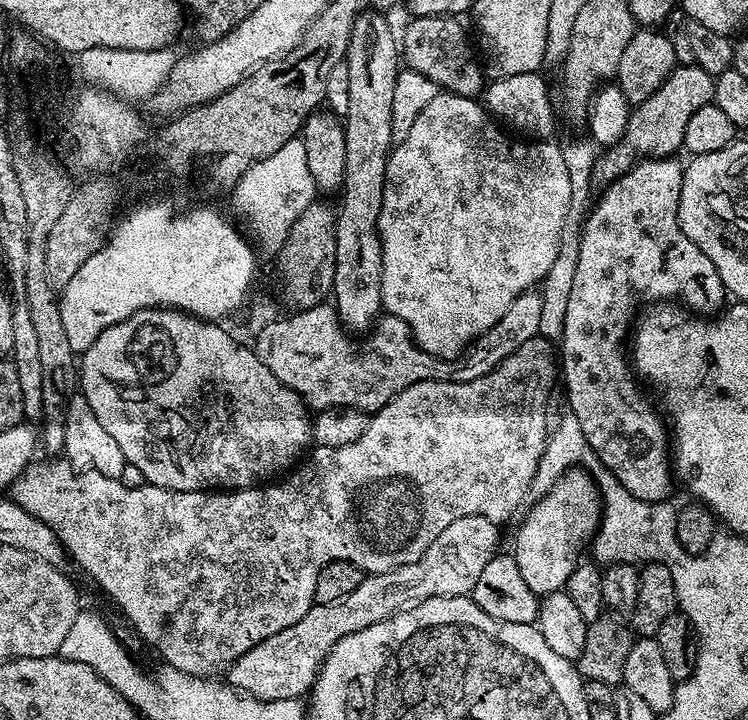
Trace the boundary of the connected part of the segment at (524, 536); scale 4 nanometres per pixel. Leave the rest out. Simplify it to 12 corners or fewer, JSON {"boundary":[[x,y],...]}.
{"boundary":[[575,467],[516,532],[522,582],[561,591],[600,527],[596,481]]}

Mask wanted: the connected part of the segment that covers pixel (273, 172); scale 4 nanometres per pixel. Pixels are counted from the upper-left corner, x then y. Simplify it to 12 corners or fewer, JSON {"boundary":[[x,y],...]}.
{"boundary":[[303,139],[231,189],[251,239],[279,249],[318,196]]}

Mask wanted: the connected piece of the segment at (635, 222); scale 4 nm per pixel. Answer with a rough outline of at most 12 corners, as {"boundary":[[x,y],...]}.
{"boundary":[[685,165],[595,197],[558,341],[567,411],[634,498],[667,501],[669,429],[630,371],[636,296],[726,296],[682,234]]}

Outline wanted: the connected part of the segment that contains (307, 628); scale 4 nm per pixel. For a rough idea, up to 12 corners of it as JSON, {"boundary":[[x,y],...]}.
{"boundary":[[458,518],[418,562],[365,575],[226,669],[255,700],[307,697],[338,641],[467,596],[501,525]]}

